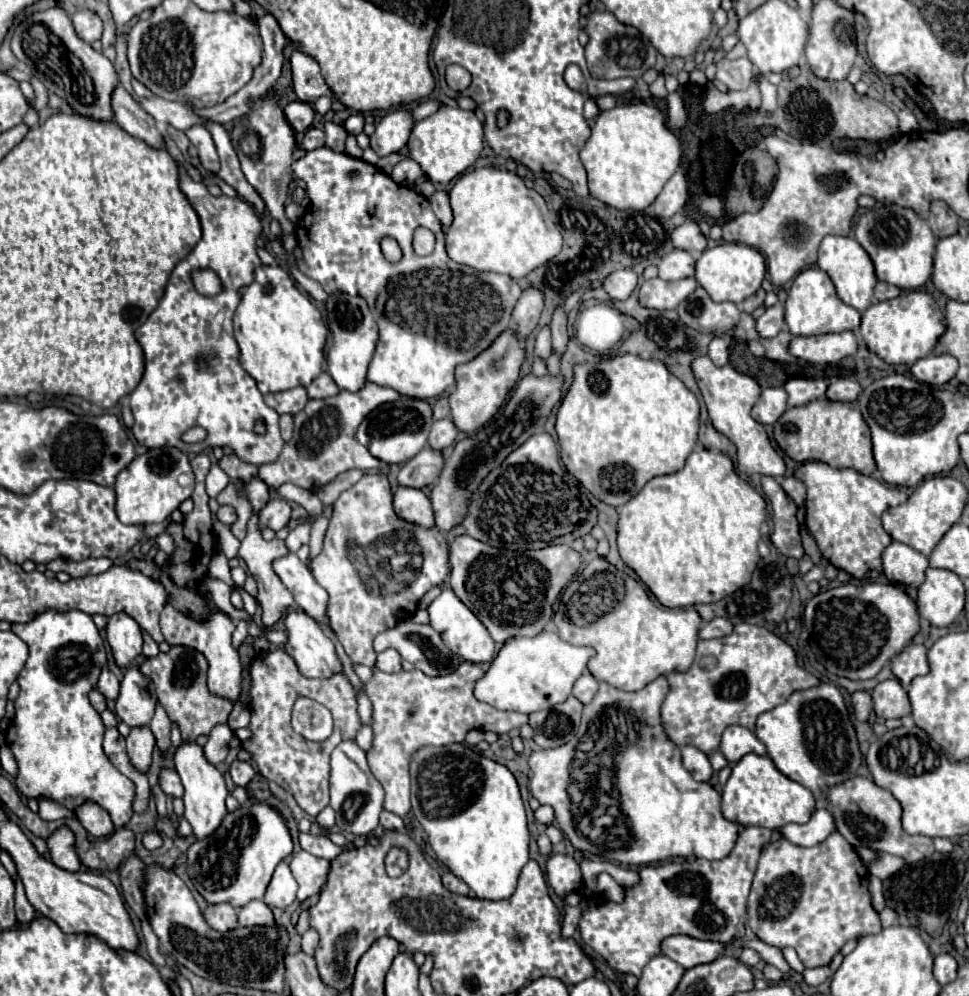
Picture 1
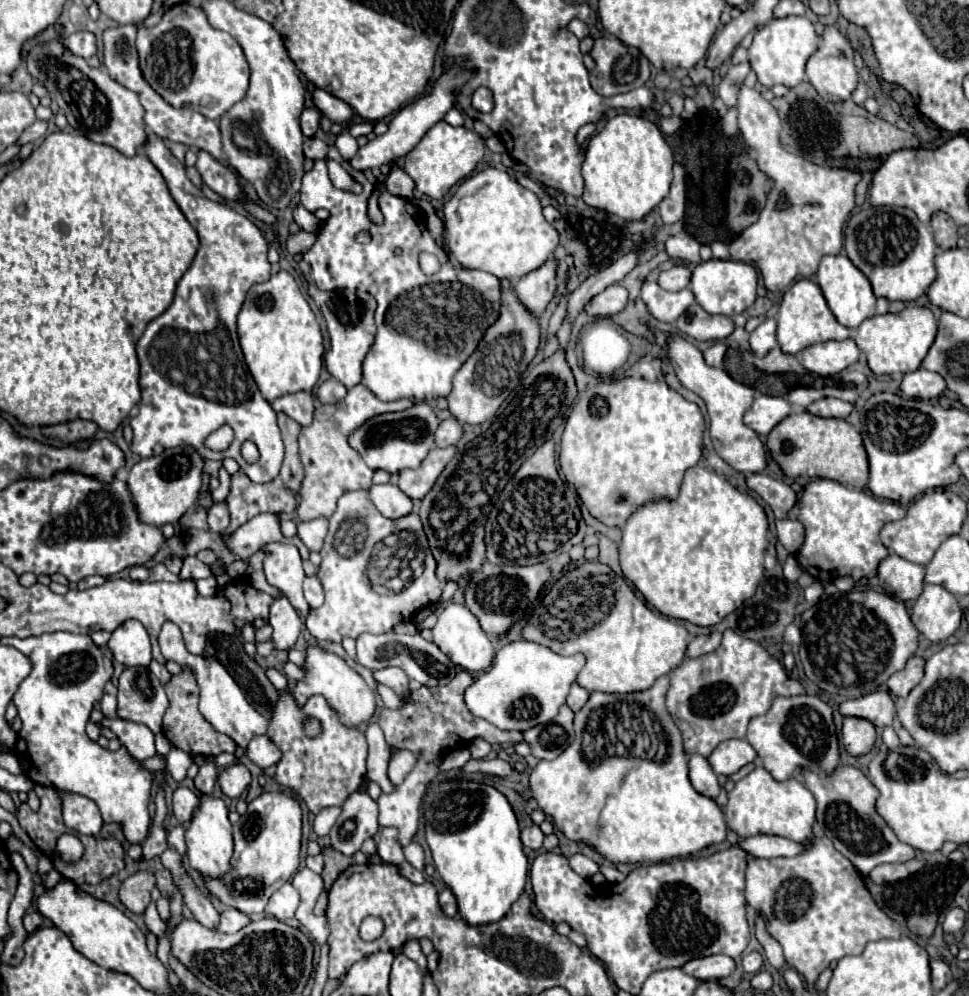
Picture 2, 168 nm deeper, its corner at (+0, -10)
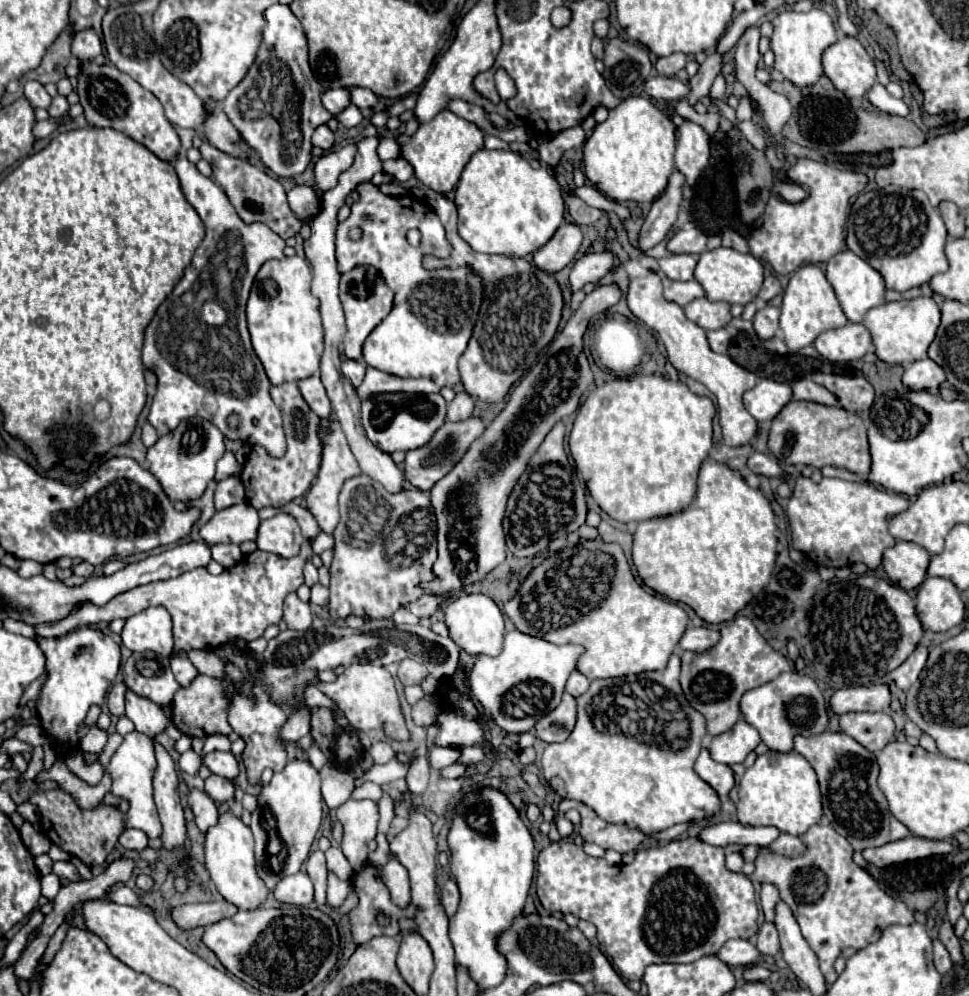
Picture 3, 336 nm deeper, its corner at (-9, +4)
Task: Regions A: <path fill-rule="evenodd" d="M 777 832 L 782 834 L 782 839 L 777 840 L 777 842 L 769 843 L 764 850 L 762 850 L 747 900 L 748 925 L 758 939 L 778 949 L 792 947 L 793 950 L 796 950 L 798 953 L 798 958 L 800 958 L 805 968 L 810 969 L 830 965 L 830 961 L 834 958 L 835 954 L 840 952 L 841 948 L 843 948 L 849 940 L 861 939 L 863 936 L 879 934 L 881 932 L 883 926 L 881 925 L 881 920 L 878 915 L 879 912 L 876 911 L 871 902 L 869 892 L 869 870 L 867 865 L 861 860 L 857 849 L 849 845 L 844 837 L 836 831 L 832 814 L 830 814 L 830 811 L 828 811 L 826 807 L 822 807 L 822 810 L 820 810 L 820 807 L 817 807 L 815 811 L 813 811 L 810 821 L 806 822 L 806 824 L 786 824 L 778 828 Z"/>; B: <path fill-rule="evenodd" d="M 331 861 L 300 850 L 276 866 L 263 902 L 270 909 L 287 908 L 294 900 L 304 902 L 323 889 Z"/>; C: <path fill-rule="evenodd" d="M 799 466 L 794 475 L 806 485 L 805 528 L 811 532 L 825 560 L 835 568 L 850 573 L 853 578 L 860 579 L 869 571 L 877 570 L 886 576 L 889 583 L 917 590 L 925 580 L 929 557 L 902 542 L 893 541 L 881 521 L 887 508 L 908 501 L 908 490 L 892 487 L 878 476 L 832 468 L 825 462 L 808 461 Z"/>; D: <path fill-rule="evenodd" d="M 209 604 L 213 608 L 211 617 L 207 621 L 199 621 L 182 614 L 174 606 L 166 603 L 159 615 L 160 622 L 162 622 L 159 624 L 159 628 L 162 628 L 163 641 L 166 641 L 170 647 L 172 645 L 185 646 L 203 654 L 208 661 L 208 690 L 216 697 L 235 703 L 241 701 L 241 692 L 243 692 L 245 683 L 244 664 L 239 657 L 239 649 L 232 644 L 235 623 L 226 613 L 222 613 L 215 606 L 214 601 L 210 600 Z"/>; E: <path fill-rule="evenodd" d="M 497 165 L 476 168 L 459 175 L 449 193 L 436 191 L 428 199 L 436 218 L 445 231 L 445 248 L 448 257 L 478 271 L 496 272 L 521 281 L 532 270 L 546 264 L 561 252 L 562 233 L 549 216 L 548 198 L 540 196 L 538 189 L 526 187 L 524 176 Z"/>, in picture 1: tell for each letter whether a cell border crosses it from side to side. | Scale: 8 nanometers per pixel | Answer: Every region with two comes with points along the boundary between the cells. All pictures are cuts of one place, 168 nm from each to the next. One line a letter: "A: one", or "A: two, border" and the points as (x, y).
A: two, border (835, 831), (832, 831), (822, 841), (810, 846), (795, 845), (782, 837)
B: two, border (288, 860), (289, 870), (298, 887), (296, 890), (297, 899)
C: two, border (893, 541), (880, 554), (882, 572)
D: one
E: two, border (448, 193), (452, 221), (445, 231)

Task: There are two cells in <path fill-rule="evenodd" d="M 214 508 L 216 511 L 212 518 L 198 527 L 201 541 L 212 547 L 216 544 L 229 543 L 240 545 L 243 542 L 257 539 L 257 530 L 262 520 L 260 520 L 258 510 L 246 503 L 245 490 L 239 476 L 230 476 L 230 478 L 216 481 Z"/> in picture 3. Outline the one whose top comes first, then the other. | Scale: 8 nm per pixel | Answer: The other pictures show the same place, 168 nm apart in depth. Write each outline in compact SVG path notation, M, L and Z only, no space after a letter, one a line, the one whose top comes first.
M230 476L230 478L216 481L214 491L214 508L216 510L224 510L229 506L241 504L242 502L246 502L246 497L239 476Z
M246 502L216 510L212 518L198 527L201 541L210 547L216 544L243 544L257 539L260 516L258 510Z

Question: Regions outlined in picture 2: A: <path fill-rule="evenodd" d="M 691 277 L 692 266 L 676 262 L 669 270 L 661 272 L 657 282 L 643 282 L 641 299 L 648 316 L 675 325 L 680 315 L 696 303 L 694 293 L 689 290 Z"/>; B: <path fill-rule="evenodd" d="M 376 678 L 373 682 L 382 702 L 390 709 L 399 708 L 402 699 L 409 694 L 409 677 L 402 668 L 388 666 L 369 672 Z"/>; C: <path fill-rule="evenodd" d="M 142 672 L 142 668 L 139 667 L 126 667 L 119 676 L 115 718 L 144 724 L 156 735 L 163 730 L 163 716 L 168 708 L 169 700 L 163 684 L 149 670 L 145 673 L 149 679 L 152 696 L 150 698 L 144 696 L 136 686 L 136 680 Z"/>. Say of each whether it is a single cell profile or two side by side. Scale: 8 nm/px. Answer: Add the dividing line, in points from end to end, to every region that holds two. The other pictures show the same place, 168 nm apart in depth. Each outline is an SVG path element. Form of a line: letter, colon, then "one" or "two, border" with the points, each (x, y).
A: two, border (657, 282), (668, 291), (678, 291), (683, 287), (688, 287)
B: two, border (375, 684), (379, 682), (387, 685), (401, 699)
C: one

